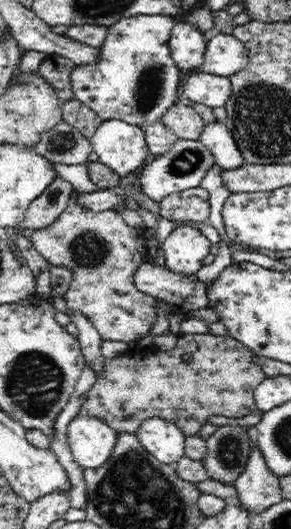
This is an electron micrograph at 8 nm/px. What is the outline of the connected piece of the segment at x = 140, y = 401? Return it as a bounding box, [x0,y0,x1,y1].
[80,332,267,436]

